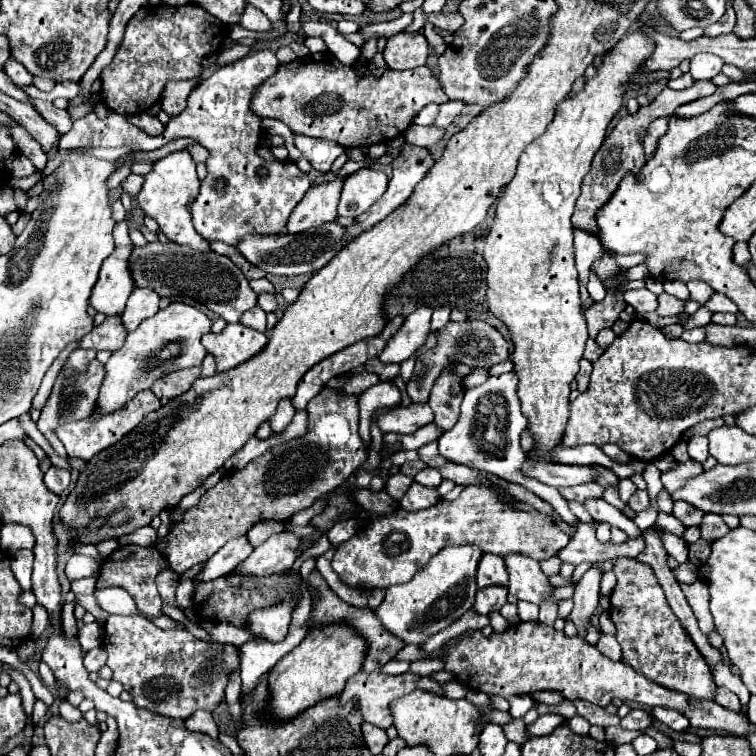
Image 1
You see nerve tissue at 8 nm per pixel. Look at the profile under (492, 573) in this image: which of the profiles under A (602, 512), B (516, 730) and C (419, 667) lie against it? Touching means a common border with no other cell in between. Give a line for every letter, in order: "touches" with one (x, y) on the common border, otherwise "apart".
A: apart
B: apart
C: apart

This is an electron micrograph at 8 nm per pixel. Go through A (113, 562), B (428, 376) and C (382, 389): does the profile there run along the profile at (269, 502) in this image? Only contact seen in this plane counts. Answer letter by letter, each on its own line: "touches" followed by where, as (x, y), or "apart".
A: touches (166, 562)
B: apart
C: touches (358, 424)

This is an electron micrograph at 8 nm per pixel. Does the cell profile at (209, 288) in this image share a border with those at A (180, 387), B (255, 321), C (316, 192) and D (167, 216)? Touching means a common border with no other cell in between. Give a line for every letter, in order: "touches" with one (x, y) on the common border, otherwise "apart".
A: apart
B: touches (246, 311)
C: apart
D: touches (190, 246)

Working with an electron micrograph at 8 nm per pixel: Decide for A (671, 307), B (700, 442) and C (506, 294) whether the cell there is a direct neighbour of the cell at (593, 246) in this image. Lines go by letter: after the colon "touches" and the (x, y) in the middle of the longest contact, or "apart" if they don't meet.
A: apart
B: apart
C: touches (574, 256)

